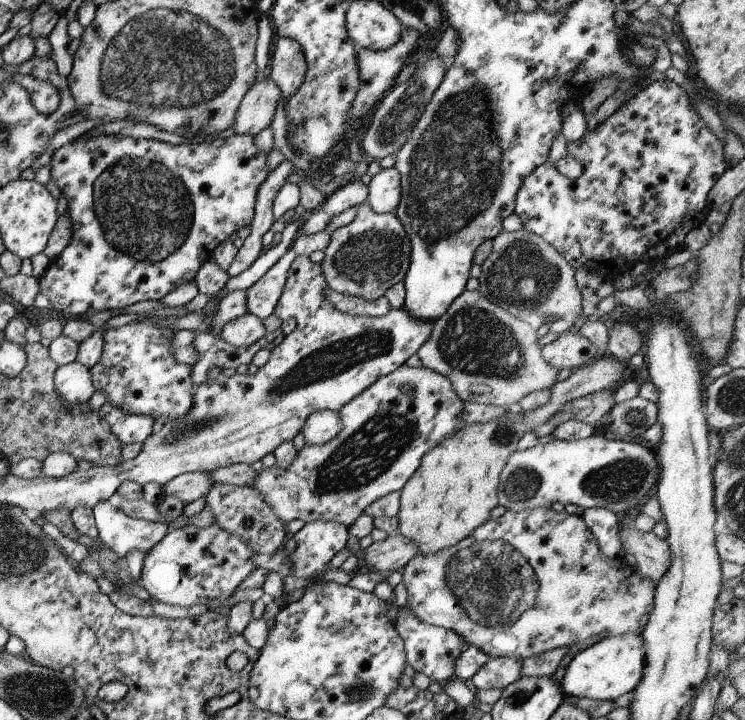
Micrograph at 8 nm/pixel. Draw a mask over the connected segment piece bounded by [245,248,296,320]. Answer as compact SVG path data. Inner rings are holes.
M288 248L285 254L255 284L245 290L247 313L261 320L273 313L295 256L295 252Z

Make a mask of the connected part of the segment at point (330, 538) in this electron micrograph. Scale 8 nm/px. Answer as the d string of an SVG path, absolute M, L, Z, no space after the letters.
M315 520L305 523L292 538L296 544L289 555L293 575L315 577L324 572L331 558L345 547L347 527L336 521Z

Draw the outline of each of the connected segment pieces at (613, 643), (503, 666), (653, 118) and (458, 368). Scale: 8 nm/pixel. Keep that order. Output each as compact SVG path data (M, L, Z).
M621 634L621 636L603 638L582 652L573 655L559 682L560 689L566 698L613 701L617 696L633 691L641 678L644 667L645 652L643 652L640 635Z
M492 658L487 660L469 681L474 690L505 689L521 676L522 660L513 658Z
M658 80L639 90L633 98L629 98L625 104L621 104L613 114L605 118L593 130L586 130L585 136L581 136L579 142L566 142L567 155L583 166L581 174L575 179L569 180L566 176L557 172L557 169L551 163L541 164L535 168L533 172L527 176L521 187L515 194L515 204L513 213L519 216L519 220L523 223L523 229L539 236L545 240L552 248L557 250L560 256L573 268L573 270L584 270L590 273L597 273L600 277L604 277L607 282L613 284L614 280L623 272L632 270L637 262L645 262L647 260L662 260L669 257L682 247L685 235L692 229L696 228L701 222L704 222L704 215L707 214L710 206L707 200L707 192L711 190L711 186L719 179L719 176L729 168L729 164L723 158L723 145L711 133L705 122L694 110L691 102L687 98L687 94L675 82L671 80Z
M463 290L445 310L443 316L433 321L429 338L417 350L422 367L445 376L453 384L453 392L469 403L511 407L534 391L551 389L556 384L557 370L551 368L540 354L535 323L523 317L514 317L507 310L485 300L477 290Z

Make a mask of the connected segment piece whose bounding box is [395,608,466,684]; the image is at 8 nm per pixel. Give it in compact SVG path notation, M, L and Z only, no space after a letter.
M403 608L397 615L395 628L396 632L400 634L401 641L404 642L404 652L409 668L424 674L429 681L439 684L446 683L453 678L453 664L466 646L462 644L461 638L455 632L419 623L410 615L409 611L405 611Z

